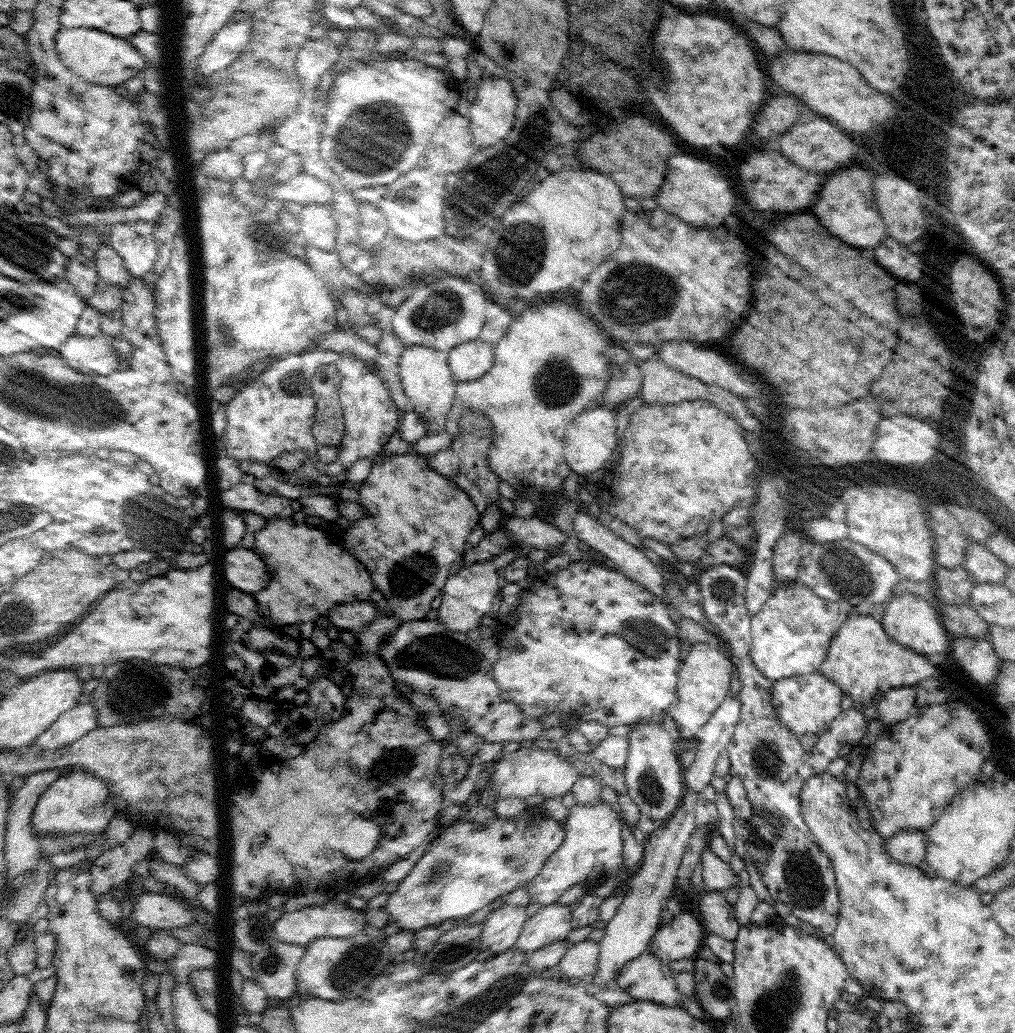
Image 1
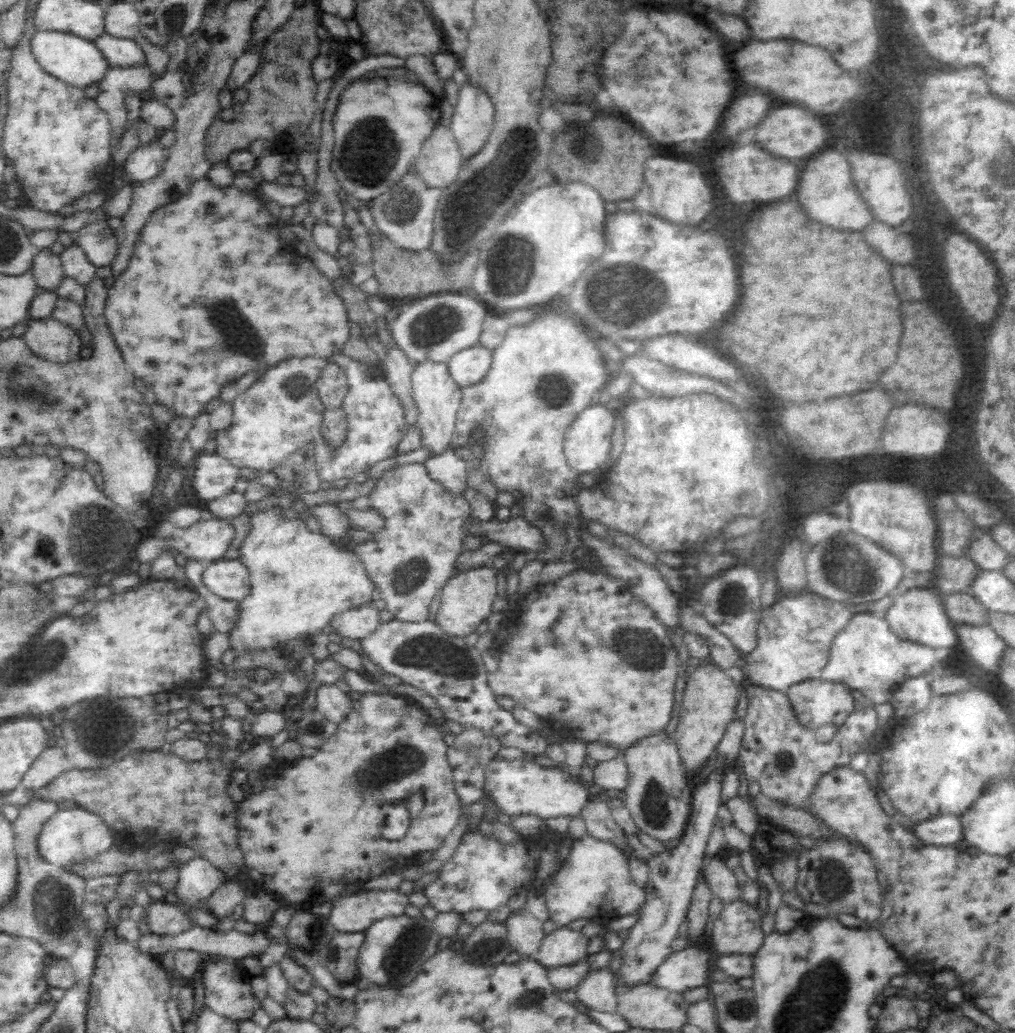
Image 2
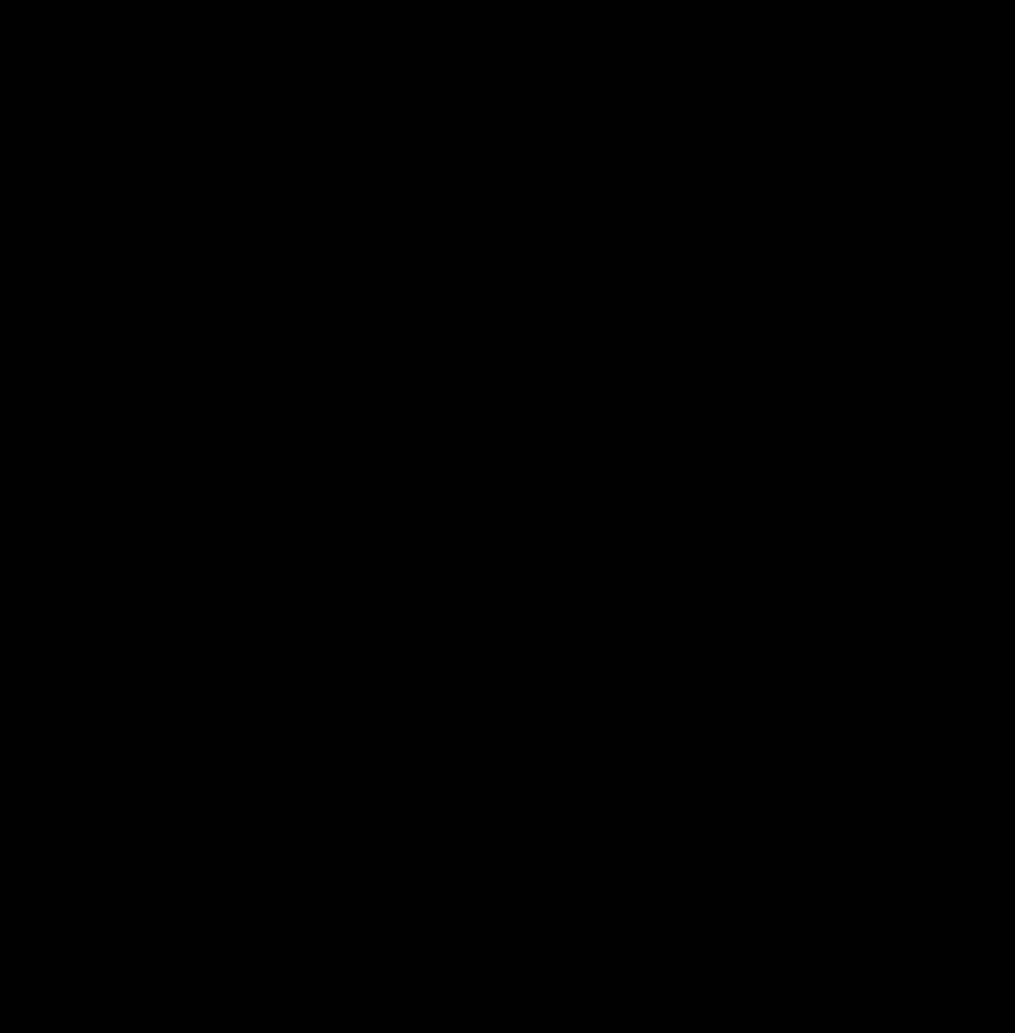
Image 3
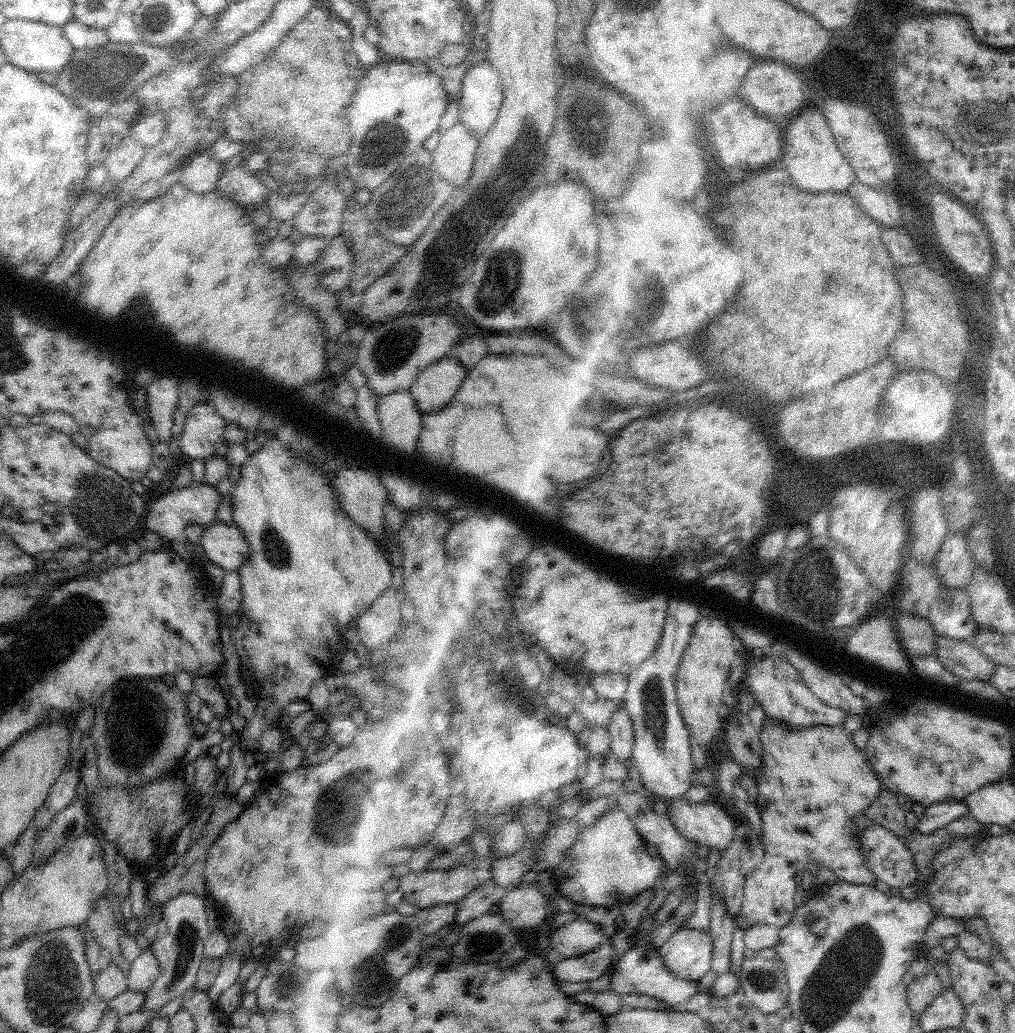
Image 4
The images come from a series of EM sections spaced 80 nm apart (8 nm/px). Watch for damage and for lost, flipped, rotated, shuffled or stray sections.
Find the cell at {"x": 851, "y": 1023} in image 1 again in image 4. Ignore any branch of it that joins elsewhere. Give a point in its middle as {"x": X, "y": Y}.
{"x": 922, "y": 992}

